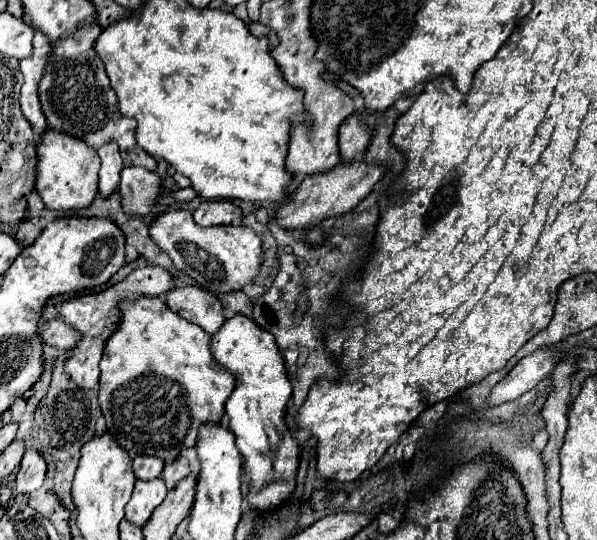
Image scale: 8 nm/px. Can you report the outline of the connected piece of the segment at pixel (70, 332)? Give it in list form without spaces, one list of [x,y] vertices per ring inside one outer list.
[[[53,318],[45,324],[45,330],[41,332],[41,340],[49,346],[71,350],[73,344],[77,344],[79,336],[77,336],[77,330],[67,328],[67,324],[61,318]]]

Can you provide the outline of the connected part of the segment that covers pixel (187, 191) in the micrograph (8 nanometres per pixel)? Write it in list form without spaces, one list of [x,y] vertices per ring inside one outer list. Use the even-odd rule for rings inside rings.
[[[191,186],[177,191],[167,191],[164,187],[162,187],[161,194],[165,193],[173,196],[178,201],[191,201],[198,196],[196,191]]]

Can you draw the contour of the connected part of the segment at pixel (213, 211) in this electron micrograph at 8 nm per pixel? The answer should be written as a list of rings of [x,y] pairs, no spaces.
[[[205,200],[195,210],[195,222],[199,226],[217,226],[217,224],[233,224],[241,218],[243,212],[231,200]]]

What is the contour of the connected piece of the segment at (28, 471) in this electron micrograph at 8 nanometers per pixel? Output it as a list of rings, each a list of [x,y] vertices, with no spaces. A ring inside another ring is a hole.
[[[29,448],[25,452],[19,468],[17,468],[13,490],[17,494],[31,494],[31,492],[35,492],[37,488],[41,488],[41,484],[45,480],[45,470],[47,470],[47,464],[41,458],[41,454],[37,452],[37,448]]]

